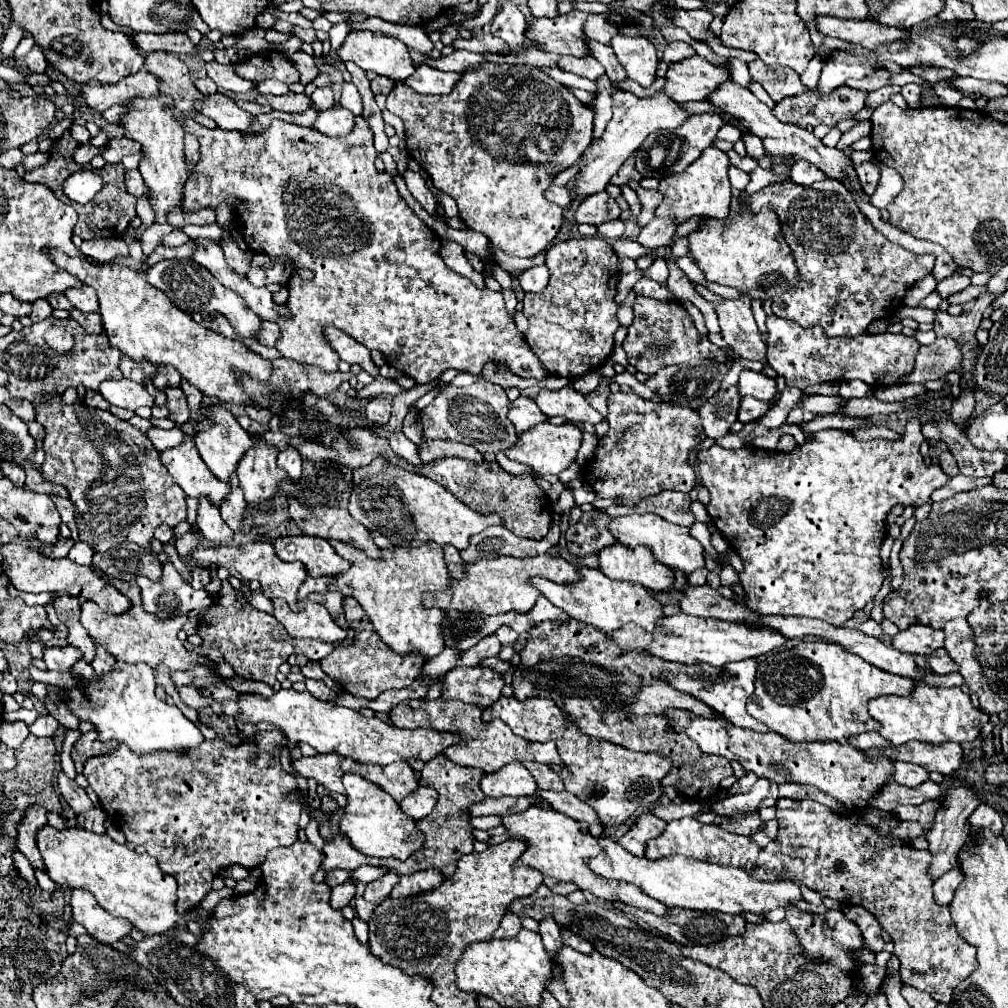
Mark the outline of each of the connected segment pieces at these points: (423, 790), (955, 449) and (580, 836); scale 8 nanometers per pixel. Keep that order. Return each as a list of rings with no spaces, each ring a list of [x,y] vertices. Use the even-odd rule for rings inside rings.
[[[419,786],[411,796],[405,796],[405,800],[399,802],[399,808],[413,820],[421,820],[433,811],[437,798],[438,794],[431,786]]]
[[[933,420],[921,426],[921,432],[927,440],[941,440],[947,444],[949,452],[955,456],[961,474],[965,476],[991,476],[1005,466],[1005,452],[985,452],[971,444],[965,438],[965,432],[959,426],[951,424],[951,420]]]
[[[533,806],[533,808],[519,812],[519,814],[501,816],[501,824],[505,826],[505,830],[511,838],[519,838],[527,846],[525,852],[515,862],[515,866],[531,866],[531,868],[539,870],[543,876],[551,876],[551,878],[557,878],[557,880],[563,880],[563,882],[575,882],[583,892],[589,892],[595,898],[601,898],[601,900],[607,900],[607,902],[625,902],[629,906],[649,910],[657,916],[667,914],[665,904],[651,900],[647,894],[643,894],[633,884],[607,880],[607,878],[603,878],[603,876],[599,876],[599,874],[595,874],[587,868],[587,864],[583,860],[589,858],[589,856],[597,856],[601,852],[601,846],[597,844],[597,838],[593,838],[591,834],[581,830],[583,828],[581,822],[575,822],[573,818],[569,818],[569,816],[565,816],[557,810]]]

